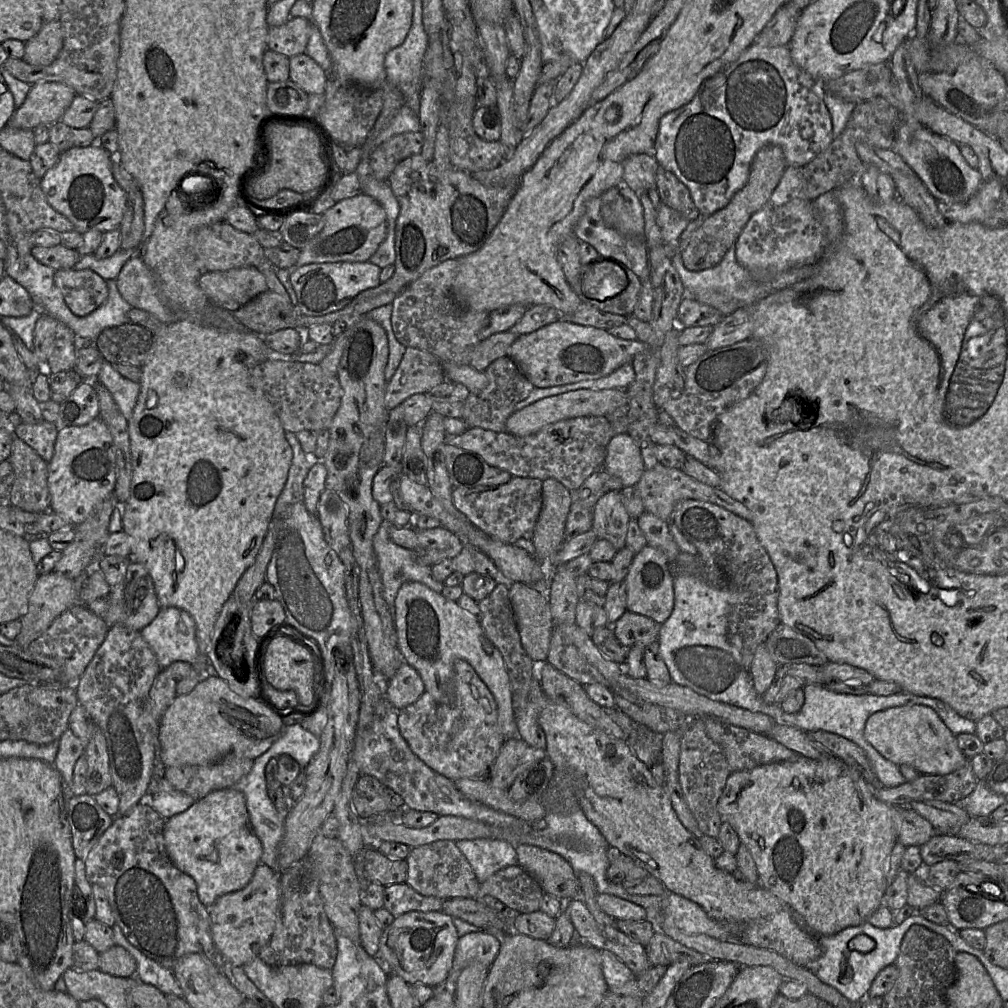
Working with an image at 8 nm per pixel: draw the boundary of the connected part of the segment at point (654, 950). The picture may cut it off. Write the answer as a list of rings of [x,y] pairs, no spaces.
[[[661,931],[655,932],[645,949],[652,966],[666,967],[678,961],[687,961],[694,966],[715,961],[706,954],[682,945]]]

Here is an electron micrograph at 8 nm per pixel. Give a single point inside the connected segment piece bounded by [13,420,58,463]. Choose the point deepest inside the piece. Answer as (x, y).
(41, 436)

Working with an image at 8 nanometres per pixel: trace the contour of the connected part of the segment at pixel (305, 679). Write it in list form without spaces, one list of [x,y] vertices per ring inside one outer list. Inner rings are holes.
[[[287,637],[274,638],[267,647],[264,658],[266,682],[279,691],[293,691],[297,695],[297,708],[309,709],[315,703],[313,690],[313,662],[308,650]]]

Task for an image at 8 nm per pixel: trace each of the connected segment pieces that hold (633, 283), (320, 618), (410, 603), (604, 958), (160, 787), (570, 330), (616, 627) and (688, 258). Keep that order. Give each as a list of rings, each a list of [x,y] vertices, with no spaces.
[[[622,266],[621,268],[626,274],[626,287],[618,295],[609,300],[599,301],[587,298],[583,294],[581,289],[581,273],[579,274],[579,281],[571,286],[571,288],[579,297],[581,302],[591,305],[602,312],[619,314],[628,317],[632,315],[634,307],[637,303],[638,296],[641,290],[641,281],[637,277],[637,275],[627,267]]]
[[[285,431],[285,438],[291,446],[293,458],[287,481],[273,511],[271,528],[275,546],[265,581],[274,587],[275,599],[285,611],[285,621],[314,637],[321,648],[325,677],[321,704],[314,714],[297,723],[320,738],[326,723],[325,709],[336,667],[334,651],[340,649],[345,658],[353,657],[352,615],[346,596],[345,565],[327,543],[317,516],[312,515],[304,505],[303,482],[313,459],[303,451],[295,433]]]
[[[405,582],[395,598],[393,617],[400,655],[418,672],[427,692],[438,701],[449,702],[454,662],[465,660],[493,695],[502,734],[506,738],[517,736],[512,690],[502,655],[485,636],[473,615],[425,584]]]
[[[599,950],[601,966],[609,991],[618,995],[636,995],[636,975],[615,954]]]
[[[152,775],[148,792],[142,797],[140,803],[150,805],[167,820],[174,815],[184,812],[195,802],[196,800],[191,796],[175,790],[164,777],[153,780]]]
[[[561,318],[532,333],[519,336],[507,350],[507,356],[537,388],[575,383],[605,377],[645,350],[638,339],[614,337],[606,330],[571,323]]]
[[[626,611],[611,627],[626,648],[634,645],[646,648],[658,641],[659,625],[651,618],[637,613]]]
[[[769,144],[762,147],[753,158],[747,183],[730,202],[724,208],[706,216],[702,223],[699,216],[683,231],[677,249],[684,266],[691,271],[700,271],[719,263],[736,242],[750,217],[767,203],[786,167],[785,156],[780,146]]]

